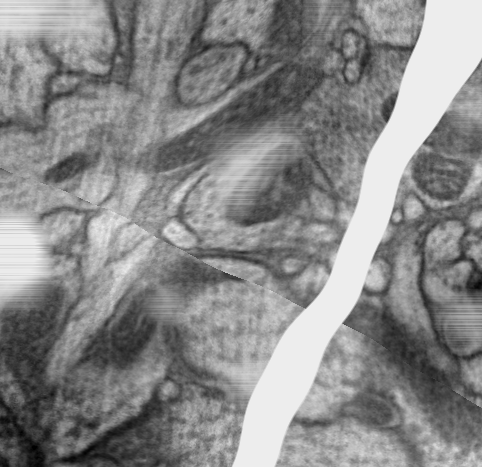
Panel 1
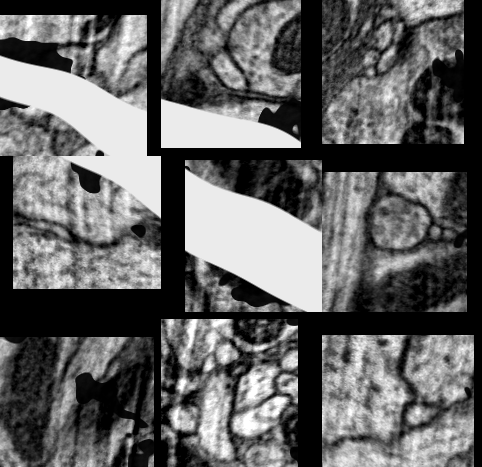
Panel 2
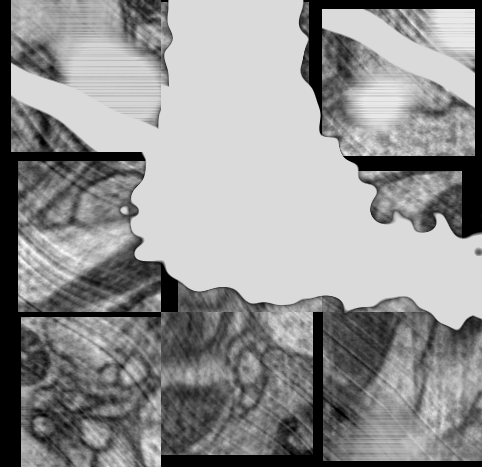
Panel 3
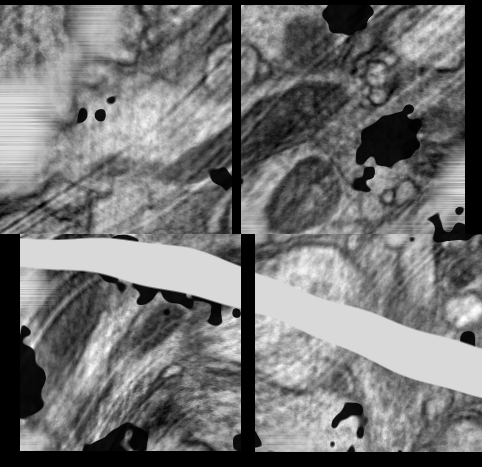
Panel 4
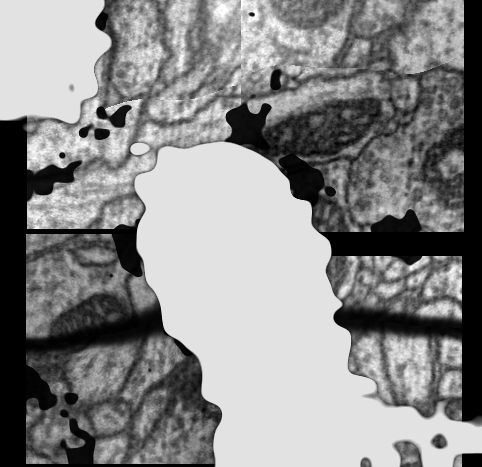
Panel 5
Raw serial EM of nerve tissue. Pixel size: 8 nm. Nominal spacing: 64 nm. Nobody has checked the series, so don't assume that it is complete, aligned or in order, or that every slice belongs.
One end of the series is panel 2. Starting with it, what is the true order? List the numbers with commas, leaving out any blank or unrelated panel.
2, 1, 4, 3, 5

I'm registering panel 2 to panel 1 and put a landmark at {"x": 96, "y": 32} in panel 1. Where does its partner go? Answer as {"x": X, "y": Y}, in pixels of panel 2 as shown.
{"x": 460, "y": 351}

